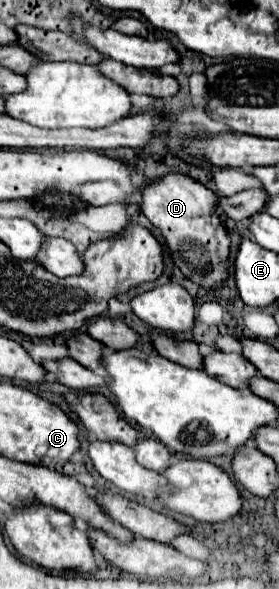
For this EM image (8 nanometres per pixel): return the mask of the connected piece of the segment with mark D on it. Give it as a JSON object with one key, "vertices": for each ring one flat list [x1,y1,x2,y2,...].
{"vertices":[[168,174,152,186,142,188,140,204,144,216,156,228,160,228,174,264,188,280,206,288,208,292,222,286,222,282,228,278,230,236,218,214,218,200,218,194,208,190,204,184,184,174]]}

